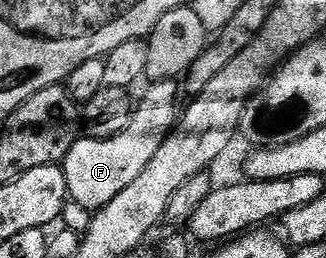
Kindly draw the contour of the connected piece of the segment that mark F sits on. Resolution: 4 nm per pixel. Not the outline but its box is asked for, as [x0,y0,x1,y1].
[62,81,181,213]

